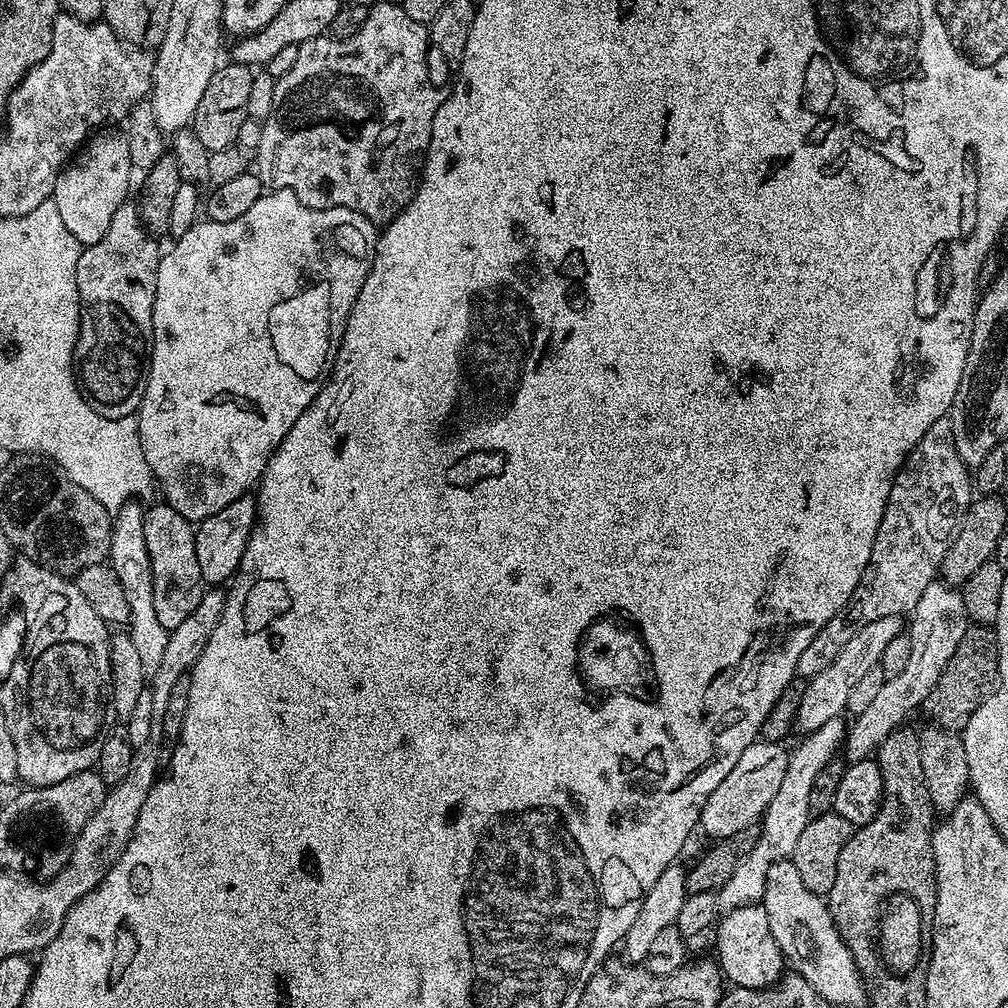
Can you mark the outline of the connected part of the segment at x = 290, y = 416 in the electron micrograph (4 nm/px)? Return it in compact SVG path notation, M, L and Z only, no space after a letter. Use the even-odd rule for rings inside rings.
M278 188L265 191L258 202L254 202L246 214L234 218L234 222L205 219L196 223L186 230L186 234L178 237L169 252L167 249L161 255L152 311L152 355L148 361L146 394L140 403L138 423L142 450L155 476L155 483L160 492L164 491L163 499L178 510L178 514L193 522L205 520L210 518L210 514L218 514L218 510L230 506L230 502L240 496L249 495L259 485L268 459L276 453L276 447L282 438L286 438L290 426L294 426L294 422L298 422L301 414L314 402L332 373L348 315L358 298L358 290L362 290L362 282L366 282L366 274L370 274L377 239L377 225L371 224L362 214L345 208L311 208L298 202L290 190Z

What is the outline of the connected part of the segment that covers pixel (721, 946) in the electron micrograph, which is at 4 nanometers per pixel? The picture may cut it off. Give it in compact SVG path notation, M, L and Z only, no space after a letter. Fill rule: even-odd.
M741 904L727 909L719 917L715 925L716 952L721 973L732 979L731 983L737 988L768 988L780 979L786 968L786 961L778 950L778 942L774 942L774 934L770 934L770 922L766 922L766 910L760 904Z

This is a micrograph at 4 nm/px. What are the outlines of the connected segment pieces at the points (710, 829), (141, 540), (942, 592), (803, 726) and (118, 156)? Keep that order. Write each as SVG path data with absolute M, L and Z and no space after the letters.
M757 742L742 753L734 770L730 770L730 774L718 782L718 787L712 791L710 798L706 798L700 811L698 828L701 833L704 831L706 835L712 836L710 838L713 841L717 841L759 825L774 794L778 794L778 786L782 786L782 777L786 774L790 752L784 747L783 743Z
M129 502L114 512L107 563L114 570L114 574L118 574L118 582L122 582L122 594L126 594L126 631L138 650L138 659L142 661L145 673L151 674L158 670L158 662L162 662L162 654L166 654L169 629L164 628L162 622L158 622L158 614L154 610L152 567L150 554L146 550L145 511L143 503Z
M938 580L933 581L930 584L930 586L926 586L925 593L922 594L921 598L919 598L918 605L913 608L910 614L910 619L912 619L912 622L910 620L908 624L908 635L911 638L909 664L907 664L905 669L902 670L902 672L898 674L897 677L892 678L891 681L892 681L892 694L904 694L904 696L908 696L908 698L902 698L902 700L908 700L908 702L912 702L912 709L914 711L917 711L921 707L921 705L923 705L927 701L927 698L930 694L930 690L932 690L934 686L937 684L938 678L941 677L942 670L946 668L946 663L948 663L950 658L953 657L954 651L957 650L958 648L958 643L961 642L963 635L970 626L970 621L968 615L966 614L963 593L959 589L956 589L951 585L943 583Z
M899 616L878 618L878 622L870 622L866 626L862 626L862 630L858 630L858 634L854 638L850 638L850 642L846 642L846 646L842 646L838 658L834 658L834 662L830 662L830 666L826 666L826 670L822 670L822 674L811 677L805 683L798 702L795 731L807 734L818 730L818 726L826 726L826 722L841 719L848 707L851 688L866 675L866 670L879 665L886 646L891 640L898 638L905 628L905 621Z
M119 131L107 132L93 135L71 157L70 163L57 176L50 197L58 206L62 222L82 246L98 242L98 238L106 234L106 226L110 226L110 218L114 218L114 210L129 199L128 183L134 176L134 169L127 138Z

